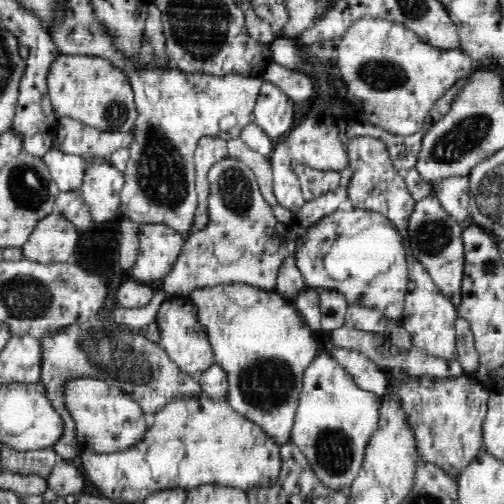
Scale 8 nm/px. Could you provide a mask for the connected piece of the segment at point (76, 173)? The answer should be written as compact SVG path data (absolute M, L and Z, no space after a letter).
M55 146L43 157L53 181L62 192L78 191L85 176L86 159L74 154L64 154Z

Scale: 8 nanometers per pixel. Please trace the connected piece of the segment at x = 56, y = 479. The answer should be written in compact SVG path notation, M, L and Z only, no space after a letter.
M58 459L49 472L47 483L49 488L60 496L66 497L68 494L78 496L82 494L84 479L82 472L72 461Z

